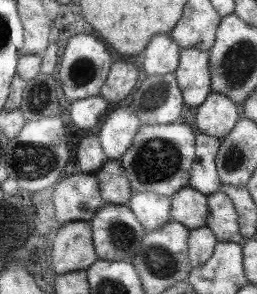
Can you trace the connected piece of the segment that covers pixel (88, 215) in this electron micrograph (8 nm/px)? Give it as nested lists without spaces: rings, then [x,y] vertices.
[[[77,172],[65,174],[52,188],[52,200],[57,221],[63,226],[65,223],[84,221],[91,223],[96,212],[101,208],[103,200],[99,196],[97,177],[95,173],[85,174]]]

